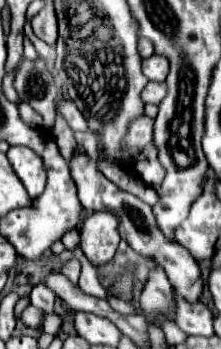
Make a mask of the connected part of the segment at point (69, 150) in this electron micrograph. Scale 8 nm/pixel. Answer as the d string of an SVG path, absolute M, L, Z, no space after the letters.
M59 113L56 115L52 136L55 139L62 156L69 164L74 151L77 148L77 142L74 138L74 132L71 130L66 120Z

